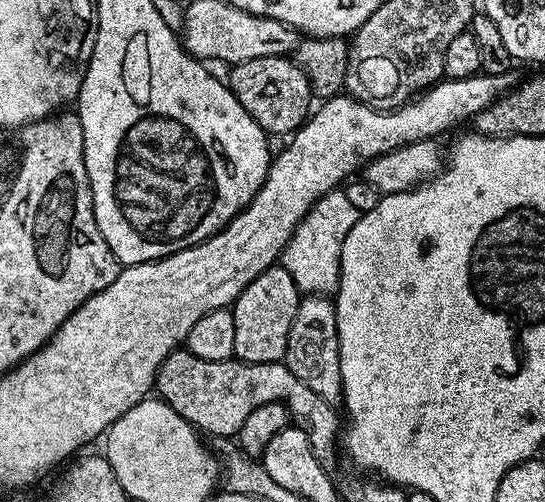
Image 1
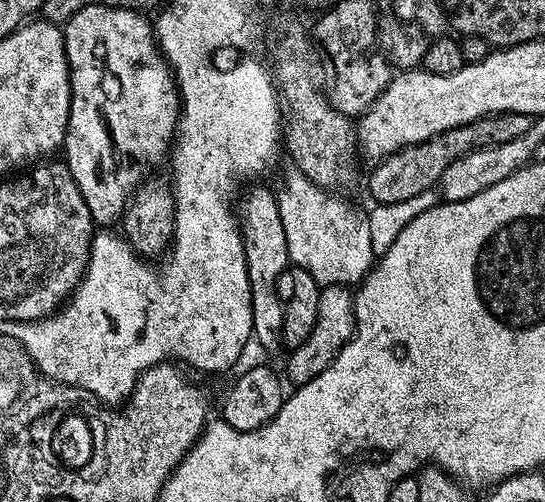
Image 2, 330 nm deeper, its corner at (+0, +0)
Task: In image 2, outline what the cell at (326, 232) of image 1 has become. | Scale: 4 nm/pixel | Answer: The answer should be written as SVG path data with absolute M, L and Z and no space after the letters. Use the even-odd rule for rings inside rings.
M291 162L285 163L284 185L278 188L278 214L282 214L282 230L286 230L286 250L293 265L321 284L356 286L372 271L377 259L370 246L370 222L363 211L340 200L339 195L314 186L302 170Z

